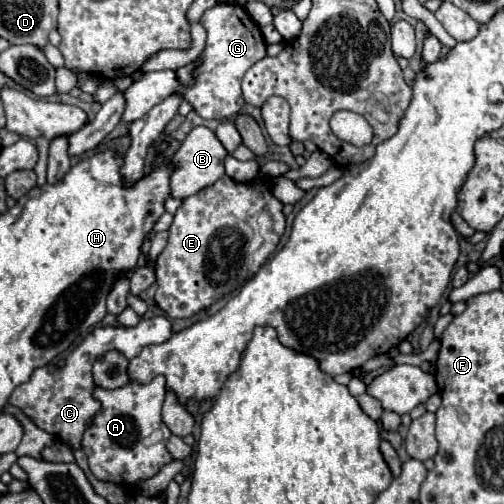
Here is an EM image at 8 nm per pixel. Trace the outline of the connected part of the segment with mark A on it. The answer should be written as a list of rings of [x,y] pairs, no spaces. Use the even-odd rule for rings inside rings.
[[[155,377],[147,385],[127,383],[119,389],[95,387],[93,397],[101,403],[101,409],[81,439],[81,449],[87,451],[91,473],[99,481],[125,485],[129,489],[157,475],[159,469],[171,461],[171,455],[165,447],[171,431],[161,419],[161,405],[165,401],[165,377]],[[155,431],[161,431],[163,439],[151,439]]]

